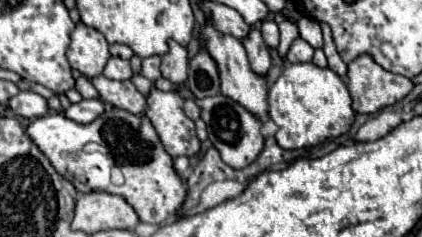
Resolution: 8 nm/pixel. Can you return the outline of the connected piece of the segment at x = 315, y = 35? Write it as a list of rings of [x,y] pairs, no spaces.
[[[304,16],[296,23],[298,29],[300,29],[300,37],[302,37],[304,41],[308,41],[314,49],[322,47],[322,31],[320,31],[320,27],[315,23],[315,20]]]

